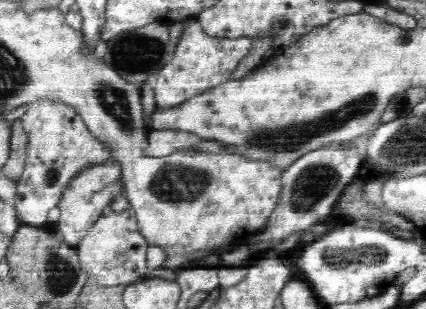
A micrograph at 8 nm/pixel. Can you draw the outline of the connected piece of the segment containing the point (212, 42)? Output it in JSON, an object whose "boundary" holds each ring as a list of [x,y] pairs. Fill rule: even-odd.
{"boundary":[[[198,19],[185,21],[172,60],[161,68],[156,86],[153,88],[156,106],[162,109],[174,108],[230,81],[232,72],[238,68],[240,60],[250,52],[252,42],[253,40],[247,36],[232,39],[208,36],[201,30]]]}

